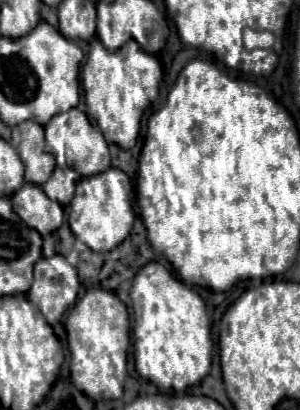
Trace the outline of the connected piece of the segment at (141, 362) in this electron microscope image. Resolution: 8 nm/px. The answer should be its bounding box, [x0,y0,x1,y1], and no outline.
[130,262,212,393]

